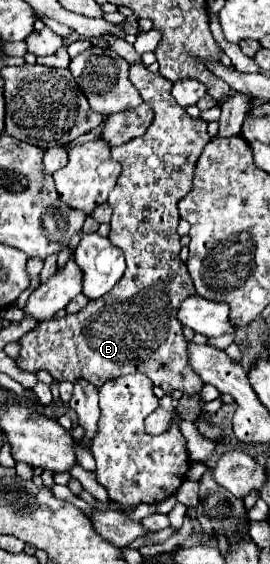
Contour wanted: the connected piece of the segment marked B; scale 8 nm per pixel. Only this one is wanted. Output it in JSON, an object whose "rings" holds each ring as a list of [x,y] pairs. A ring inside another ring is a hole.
{"rings":[[[143,62],[131,66],[129,80],[139,90],[143,102],[147,102],[153,108],[155,116],[143,136],[111,148],[111,158],[117,160],[123,166],[123,170],[117,180],[117,186],[109,194],[109,204],[113,208],[109,240],[123,250],[127,270],[111,292],[97,300],[91,300],[81,312],[67,314],[59,320],[51,318],[39,322],[31,332],[27,332],[19,340],[21,356],[17,364],[27,372],[47,370],[57,380],[75,382],[75,378],[85,378],[97,388],[111,378],[141,372],[149,376],[151,382],[155,386],[161,386],[165,392],[181,390],[183,394],[193,396],[199,394],[203,382],[187,364],[187,340],[183,336],[183,326],[177,320],[179,304],[187,296],[195,294],[187,266],[179,258],[181,244],[177,224],[181,216],[177,204],[179,200],[183,200],[183,196],[187,196],[187,192],[191,192],[195,164],[211,138],[207,134],[207,122],[203,122],[201,118],[191,118],[181,106],[175,104],[175,98],[171,96],[173,82],[167,82],[167,78],[163,78],[157,72],[149,72]]]}

